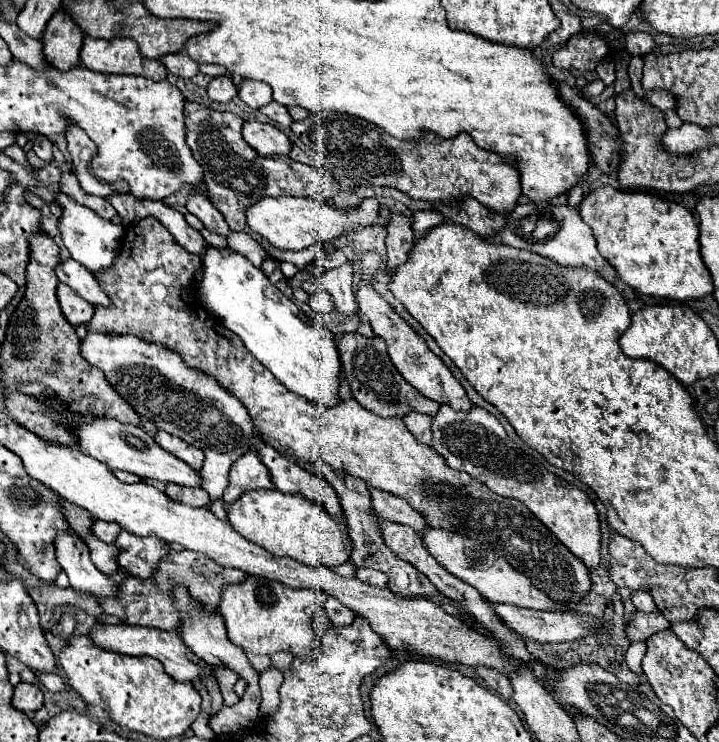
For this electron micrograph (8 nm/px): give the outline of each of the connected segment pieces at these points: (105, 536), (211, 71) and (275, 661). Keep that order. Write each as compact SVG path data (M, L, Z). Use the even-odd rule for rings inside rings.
M95 521L95 525L93 525L95 537L105 541L105 543L113 543L117 539L119 531L121 531L119 525L113 525L113 523L107 523L107 521Z
M199 63L199 71L209 75L209 77L215 77L215 75L229 75L229 71L223 67L223 65L215 65L215 63Z
M275 653L275 655L271 655L271 665L277 667L279 671L287 671L291 667L291 661L293 661L293 657L289 657L289 653Z

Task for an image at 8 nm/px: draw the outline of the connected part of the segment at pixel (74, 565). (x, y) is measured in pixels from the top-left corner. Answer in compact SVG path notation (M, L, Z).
M77 537L57 539L57 561L69 577L71 589L89 597L115 597L119 583L101 573L89 559L89 547Z

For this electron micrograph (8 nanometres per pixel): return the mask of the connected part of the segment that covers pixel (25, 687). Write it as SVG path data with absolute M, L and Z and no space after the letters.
M21 681L13 693L13 705L25 713L37 711L43 707L43 691L37 685Z

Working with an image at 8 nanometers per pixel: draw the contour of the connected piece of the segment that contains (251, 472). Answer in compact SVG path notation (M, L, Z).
M249 451L231 465L229 485L223 493L223 501L233 503L235 499L239 499L239 495L253 491L253 489L273 489L273 483L259 455Z

